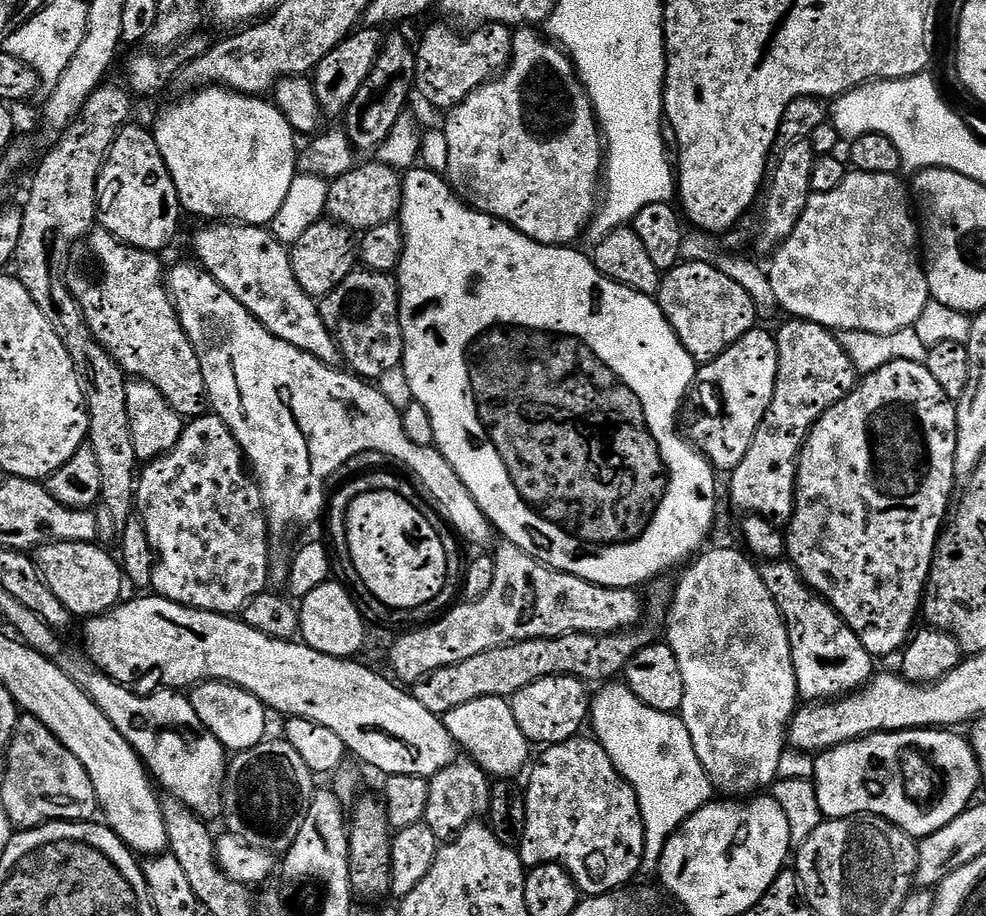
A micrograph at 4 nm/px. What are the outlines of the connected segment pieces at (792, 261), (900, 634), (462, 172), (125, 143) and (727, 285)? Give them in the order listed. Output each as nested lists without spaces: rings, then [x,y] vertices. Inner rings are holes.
[[[852,170],[834,190],[809,195],[800,221],[788,239],[775,249],[771,257],[772,268],[768,272],[774,286],[774,298],[778,298],[781,309],[788,312],[789,317],[821,324],[837,333],[894,334],[915,325],[930,302],[928,281],[921,261],[917,253],[916,256],[912,253],[912,244],[908,241],[908,236],[918,232],[910,196],[905,185],[903,188],[896,179],[895,175]]]
[[[909,360],[890,362],[882,366],[882,370],[867,373],[848,395],[842,397],[834,406],[825,408],[816,423],[808,429],[796,462],[796,506],[786,528],[787,559],[799,572],[808,588],[827,600],[832,609],[847,622],[850,630],[858,634],[862,646],[874,658],[888,656],[895,648],[896,651],[903,649],[913,631],[912,619],[918,616],[922,608],[932,553],[936,550],[936,541],[950,512],[950,504],[936,499],[939,498],[940,492],[951,490],[951,480],[958,476],[955,443],[949,437],[948,440],[944,437],[944,428],[951,429],[954,424],[953,413],[950,408],[948,412],[948,407],[950,404],[941,393],[940,383],[928,373],[923,363]]]
[[[520,30],[516,36],[517,44],[511,53],[510,63],[503,71],[504,77],[500,80],[487,82],[469,93],[460,104],[447,113],[448,121],[444,124],[444,144],[448,147],[448,176],[447,183],[453,193],[469,208],[485,213],[497,222],[503,222],[515,232],[520,232],[528,240],[535,240],[538,244],[555,244],[557,246],[568,246],[576,240],[589,227],[594,213],[598,208],[598,192],[596,196],[596,174],[598,172],[598,146],[591,142],[590,134],[582,130],[580,116],[593,115],[591,101],[584,91],[574,68],[566,65],[566,56],[555,43],[549,42],[536,30]]]
[[[124,126],[115,133],[96,184],[98,224],[114,239],[142,252],[163,253],[182,217],[178,190],[164,165],[155,139],[140,128]]]
[[[704,260],[677,263],[676,267],[663,273],[658,289],[661,312],[680,339],[680,345],[697,362],[707,362],[720,356],[758,324],[750,294],[746,294],[738,282],[719,275],[715,263],[708,263]]]

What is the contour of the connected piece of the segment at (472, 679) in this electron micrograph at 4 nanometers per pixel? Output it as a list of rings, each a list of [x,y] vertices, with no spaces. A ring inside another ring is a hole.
[[[656,604],[649,612],[647,609],[642,623],[635,630],[614,632],[611,636],[587,636],[581,632],[572,632],[568,636],[554,636],[551,640],[523,640],[517,644],[491,648],[449,668],[439,668],[426,674],[411,685],[410,692],[427,712],[443,717],[454,706],[462,706],[462,702],[474,702],[474,698],[511,698],[530,682],[547,676],[576,676],[585,682],[608,682],[623,673],[628,659],[634,653],[641,652],[657,639],[656,631],[659,628],[661,631],[665,616],[665,605]]]

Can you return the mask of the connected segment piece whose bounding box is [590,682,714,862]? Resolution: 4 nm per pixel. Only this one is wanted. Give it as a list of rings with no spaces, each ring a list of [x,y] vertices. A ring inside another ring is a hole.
[[[608,682],[601,688],[604,689],[602,689],[597,696],[595,693],[590,700],[590,728],[592,724],[593,730],[596,731],[596,733],[594,733],[595,739],[606,750],[610,762],[616,767],[617,772],[620,773],[620,777],[622,777],[634,790],[636,801],[640,807],[640,817],[644,819],[644,860],[648,862],[650,862],[650,860],[656,862],[659,861],[660,851],[664,848],[664,844],[668,841],[669,836],[671,836],[689,816],[692,816],[701,806],[709,803],[709,801],[713,799],[714,789],[712,781],[709,780],[708,775],[704,773],[704,768],[698,762],[698,754],[694,754],[694,746],[690,742],[690,734],[686,730],[684,721],[680,719],[679,715],[659,712],[650,706],[646,706],[635,694],[632,693],[631,690],[628,689],[628,685],[623,682]]]

